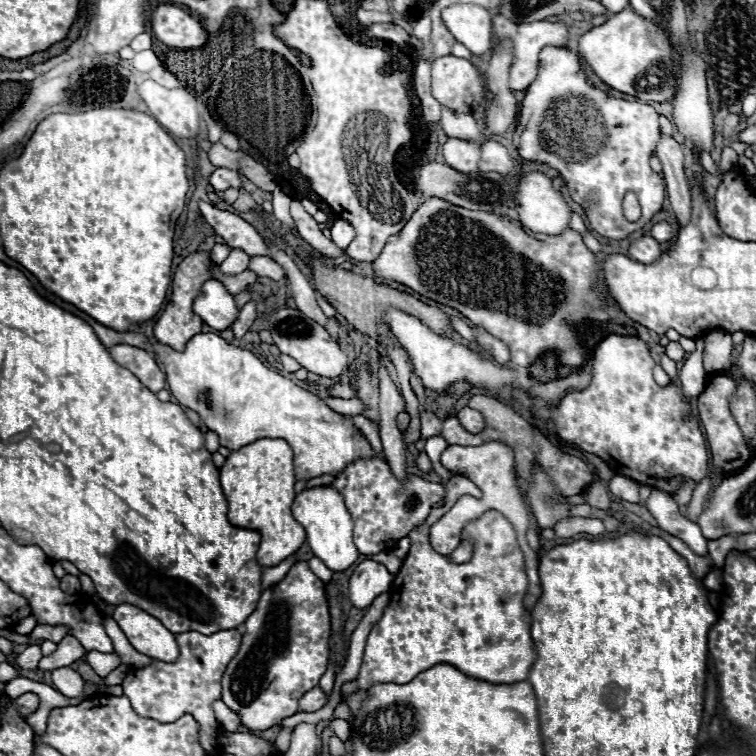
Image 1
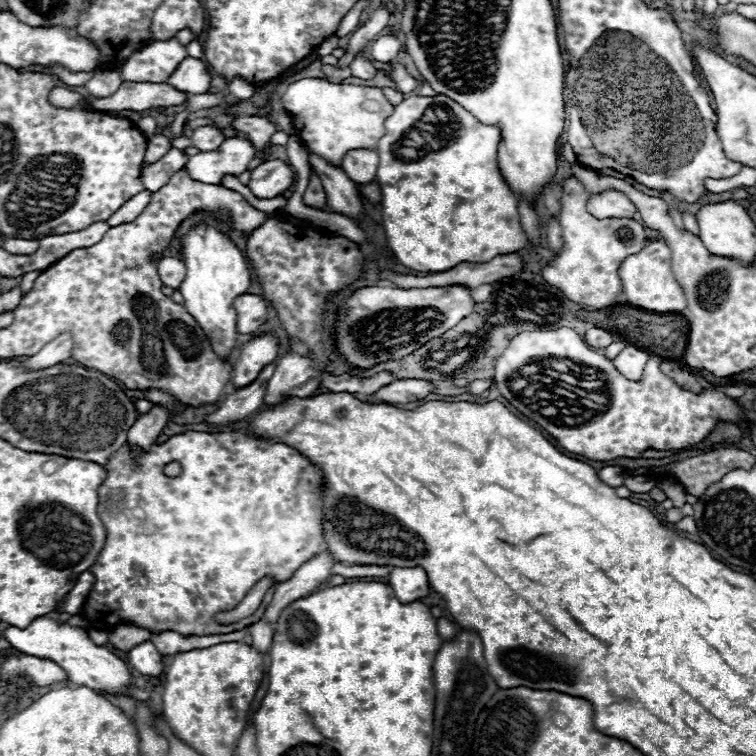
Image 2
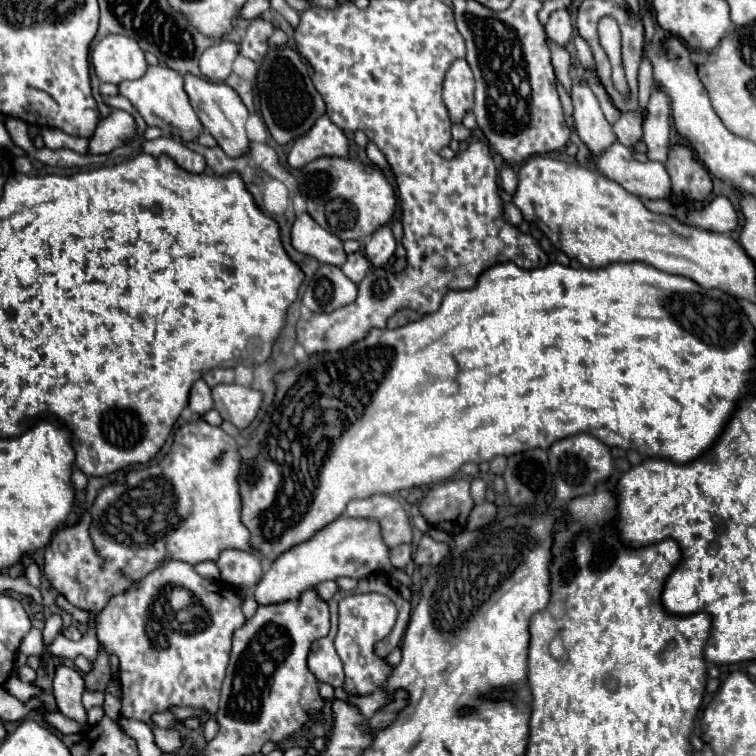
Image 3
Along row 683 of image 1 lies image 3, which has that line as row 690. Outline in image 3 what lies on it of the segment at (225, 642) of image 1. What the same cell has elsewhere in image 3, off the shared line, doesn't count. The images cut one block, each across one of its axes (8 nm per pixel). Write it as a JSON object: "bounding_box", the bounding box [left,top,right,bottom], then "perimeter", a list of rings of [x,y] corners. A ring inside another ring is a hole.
{"bounding_box":[94,560,246,724],"perimeter":[[[178,560],[162,564],[128,592],[114,596],[94,622],[100,646],[120,660],[124,694],[120,712],[146,724],[150,724],[150,714],[170,706],[202,708],[216,714],[232,634],[246,622],[240,606],[242,598],[232,586],[206,580],[190,564]],[[172,588],[186,588],[194,598],[192,604],[174,612],[166,598]]]}

